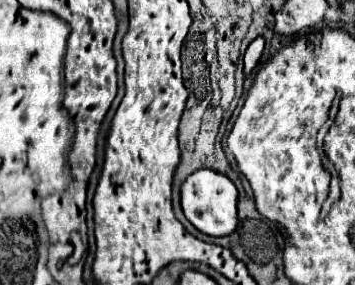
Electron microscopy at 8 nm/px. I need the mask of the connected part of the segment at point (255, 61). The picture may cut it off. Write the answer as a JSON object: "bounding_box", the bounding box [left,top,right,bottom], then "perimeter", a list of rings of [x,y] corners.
{"bounding_box":[243,37,263,75],"perimeter":[[[257,37],[257,39],[253,39],[253,41],[249,43],[245,51],[243,63],[244,73],[246,73],[246,75],[252,73],[259,67],[261,63],[261,53],[263,53],[263,37]]]}

